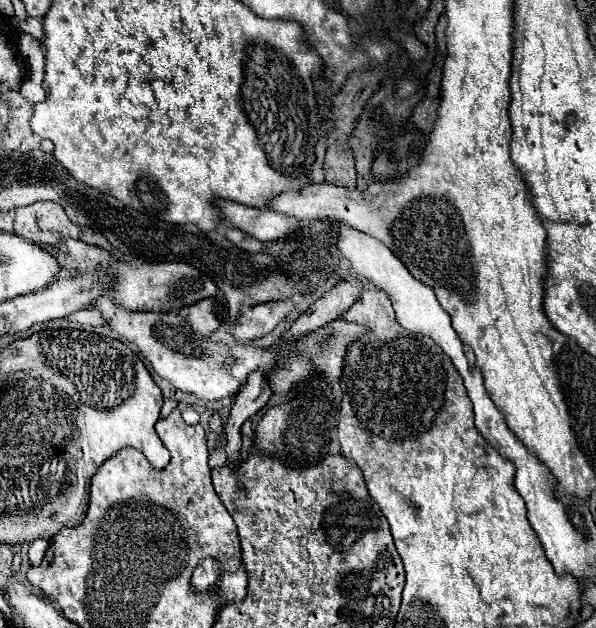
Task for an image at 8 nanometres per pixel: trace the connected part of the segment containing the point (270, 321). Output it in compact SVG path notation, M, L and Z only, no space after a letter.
M292 301L260 303L240 313L238 323L232 327L232 335L238 341L260 339L270 333L278 323L282 323L288 315L292 315Z

